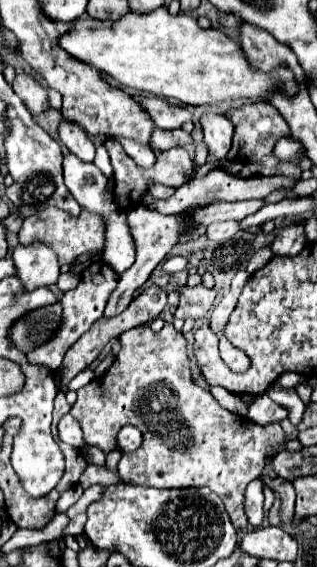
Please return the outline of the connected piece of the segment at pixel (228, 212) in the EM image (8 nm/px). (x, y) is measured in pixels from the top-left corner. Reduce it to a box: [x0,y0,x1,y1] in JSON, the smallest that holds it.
[105,199,265,317]

